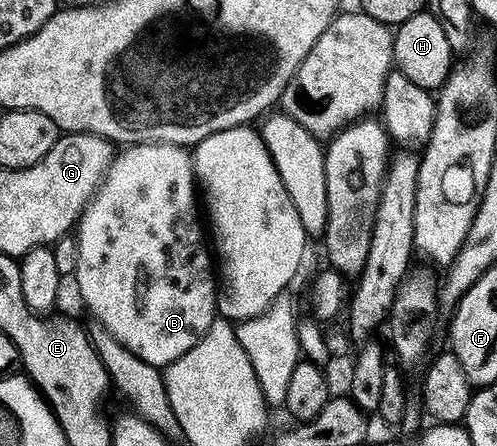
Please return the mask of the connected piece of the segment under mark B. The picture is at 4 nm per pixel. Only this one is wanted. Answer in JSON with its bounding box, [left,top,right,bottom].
[74,142,218,368]

